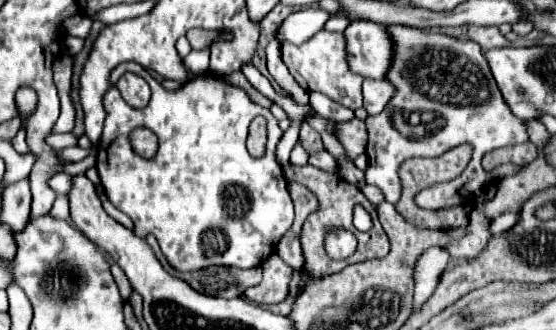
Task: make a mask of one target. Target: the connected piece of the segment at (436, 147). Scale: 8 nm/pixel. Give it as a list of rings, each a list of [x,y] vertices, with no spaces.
[[[403,25],[387,27],[395,41],[395,65],[387,79],[397,87],[391,105],[379,115],[367,117],[367,159],[365,183],[381,189],[385,201],[399,201],[399,177],[397,169],[411,157],[439,157],[457,145],[469,143],[473,155],[461,177],[445,183],[425,187],[421,195],[415,195],[415,203],[421,209],[441,211],[463,205],[475,193],[481,193],[491,181],[517,175],[523,167],[509,165],[489,173],[481,167],[485,151],[493,151],[505,145],[527,143],[527,123],[515,117],[505,103],[491,69],[481,55],[481,47],[475,41],[461,41],[441,33],[425,33],[421,29],[407,29]]]

